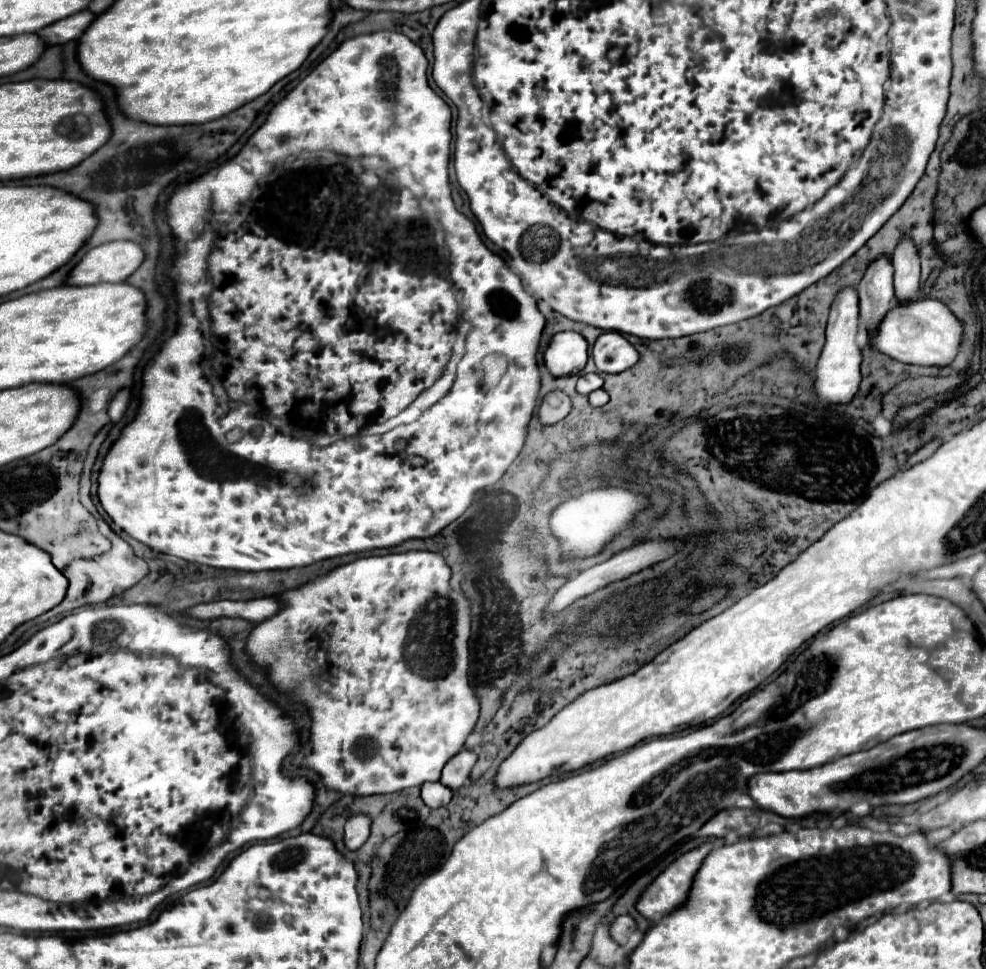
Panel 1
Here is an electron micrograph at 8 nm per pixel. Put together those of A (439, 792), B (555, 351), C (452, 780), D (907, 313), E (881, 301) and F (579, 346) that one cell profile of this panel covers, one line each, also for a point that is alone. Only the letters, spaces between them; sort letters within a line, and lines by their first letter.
A
B F
C
D
E

